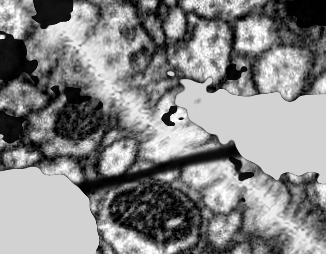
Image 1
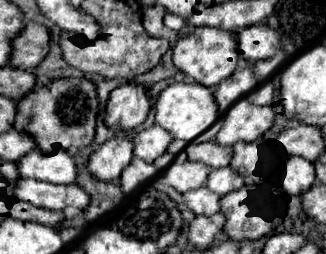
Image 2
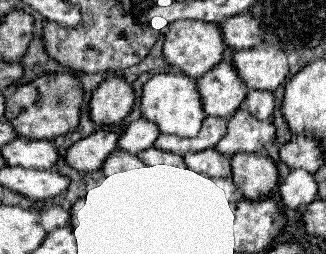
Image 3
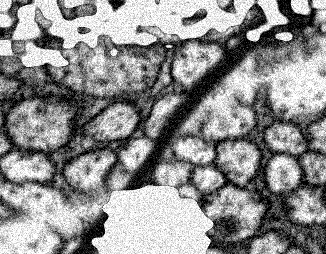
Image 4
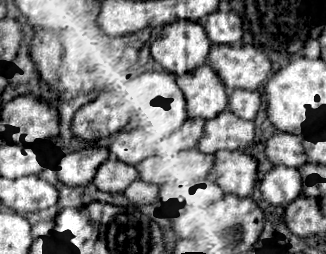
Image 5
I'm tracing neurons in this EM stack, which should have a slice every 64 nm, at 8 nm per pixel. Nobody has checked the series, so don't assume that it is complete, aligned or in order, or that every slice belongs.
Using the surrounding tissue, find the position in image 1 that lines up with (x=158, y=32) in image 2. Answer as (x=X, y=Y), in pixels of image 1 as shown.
(x=147, y=26)

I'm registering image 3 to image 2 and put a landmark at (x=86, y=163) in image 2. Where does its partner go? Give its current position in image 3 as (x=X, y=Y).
(x=75, y=149)

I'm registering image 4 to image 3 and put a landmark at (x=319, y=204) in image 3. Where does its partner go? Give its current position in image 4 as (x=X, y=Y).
(x=310, y=188)

